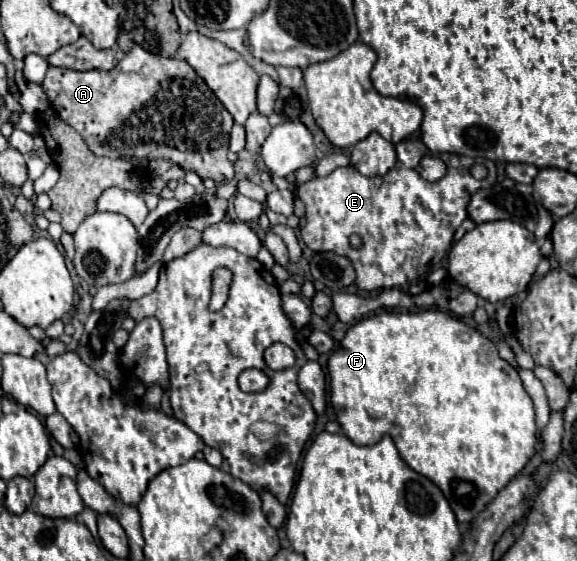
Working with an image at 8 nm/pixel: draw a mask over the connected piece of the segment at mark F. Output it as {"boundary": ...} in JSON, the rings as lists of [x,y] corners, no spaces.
{"boundary":[[[441,310],[383,312],[383,314],[373,314],[369,318],[359,320],[357,324],[353,324],[347,330],[339,348],[333,350],[333,354],[329,358],[329,378],[331,378],[331,392],[333,392],[331,402],[333,402],[333,410],[337,414],[337,422],[341,424],[343,432],[351,438],[351,442],[357,446],[371,446],[371,444],[377,444],[383,434],[389,434],[393,438],[401,458],[405,460],[405,464],[441,488],[441,492],[445,494],[447,502],[451,504],[459,524],[471,522],[475,518],[475,514],[479,514],[479,510],[483,510],[483,506],[487,506],[487,502],[491,502],[491,498],[495,498],[495,494],[503,486],[507,486],[507,482],[511,478],[515,478],[535,454],[535,444],[537,444],[535,410],[533,410],[533,402],[531,402],[529,394],[523,388],[519,372],[509,362],[499,358],[497,346],[487,336],[479,334],[471,326],[463,324],[461,320],[451,318],[449,314],[445,314]]]}

